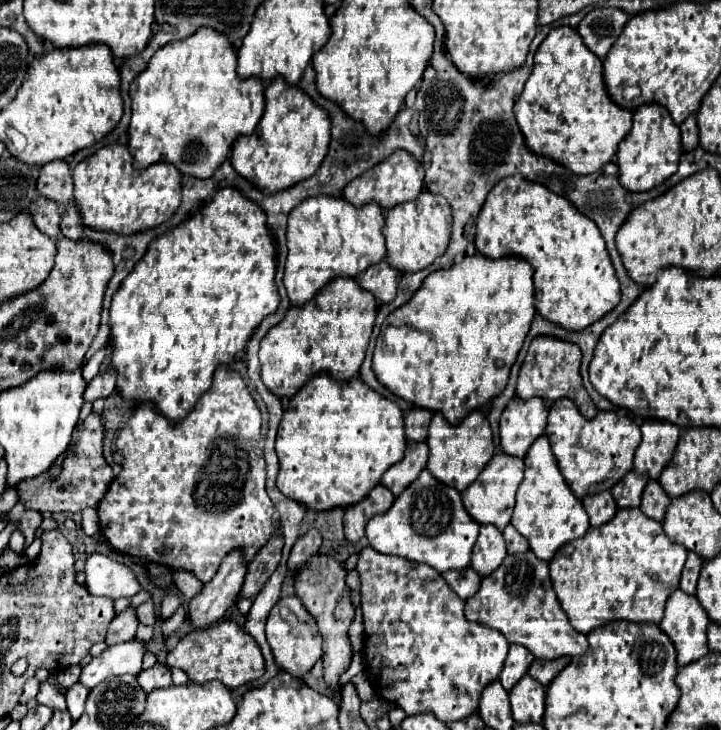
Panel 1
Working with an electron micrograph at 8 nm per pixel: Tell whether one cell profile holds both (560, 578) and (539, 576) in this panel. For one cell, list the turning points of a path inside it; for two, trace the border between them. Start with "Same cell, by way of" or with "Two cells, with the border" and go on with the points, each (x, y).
Two cells, with the border (549, 563), (551, 584), (565, 616), (567, 616), (568, 621), (571, 623), (572, 629), (587, 635)

